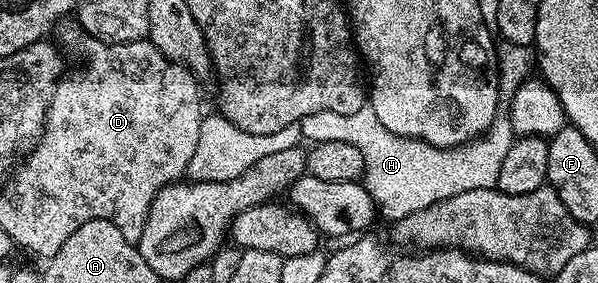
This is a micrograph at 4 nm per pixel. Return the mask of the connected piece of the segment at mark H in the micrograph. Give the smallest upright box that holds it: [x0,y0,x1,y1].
[343,106,515,222]

